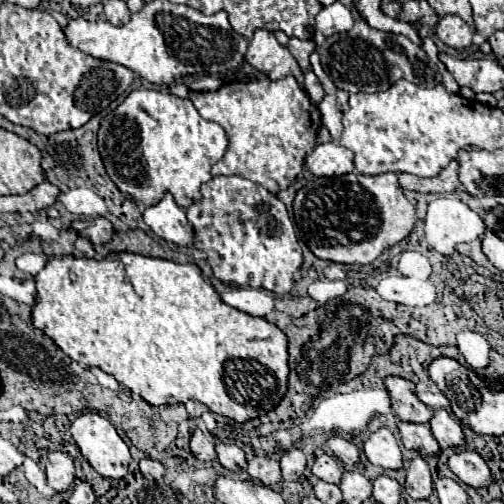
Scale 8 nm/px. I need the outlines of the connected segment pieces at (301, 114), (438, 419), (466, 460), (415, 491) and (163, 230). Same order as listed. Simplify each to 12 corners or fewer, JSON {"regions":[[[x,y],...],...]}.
{"regions":[[[295,77],[191,93],[229,149],[211,169],[287,189],[321,113]],[[445,409],[429,421],[443,451],[465,445],[459,421]],[[457,451],[449,469],[469,487],[493,483],[491,471],[475,451]],[[425,459],[409,461],[405,489],[413,499],[433,493]],[[169,193],[143,219],[161,239],[193,245],[185,211]]]}

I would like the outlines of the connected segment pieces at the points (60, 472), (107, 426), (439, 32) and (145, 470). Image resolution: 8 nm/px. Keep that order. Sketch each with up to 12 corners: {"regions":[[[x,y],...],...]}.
{"regions":[[[53,451],[47,459],[47,485],[69,491],[75,465],[67,453]],[[95,411],[71,423],[81,455],[103,477],[123,479],[131,453]],[[445,15],[435,35],[453,49],[471,45],[473,29]],[[149,457],[139,461],[145,479],[161,479],[163,465]]]}

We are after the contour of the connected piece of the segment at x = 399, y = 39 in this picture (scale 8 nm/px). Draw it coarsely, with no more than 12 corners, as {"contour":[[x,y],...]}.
{"contour":[[351,31],[319,51],[349,93],[385,91],[397,79],[435,87],[441,75],[405,35]]}

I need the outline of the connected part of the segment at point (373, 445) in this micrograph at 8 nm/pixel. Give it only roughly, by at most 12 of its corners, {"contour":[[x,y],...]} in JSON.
{"contour":[[381,427],[365,441],[365,455],[383,469],[401,469],[395,435]]}

